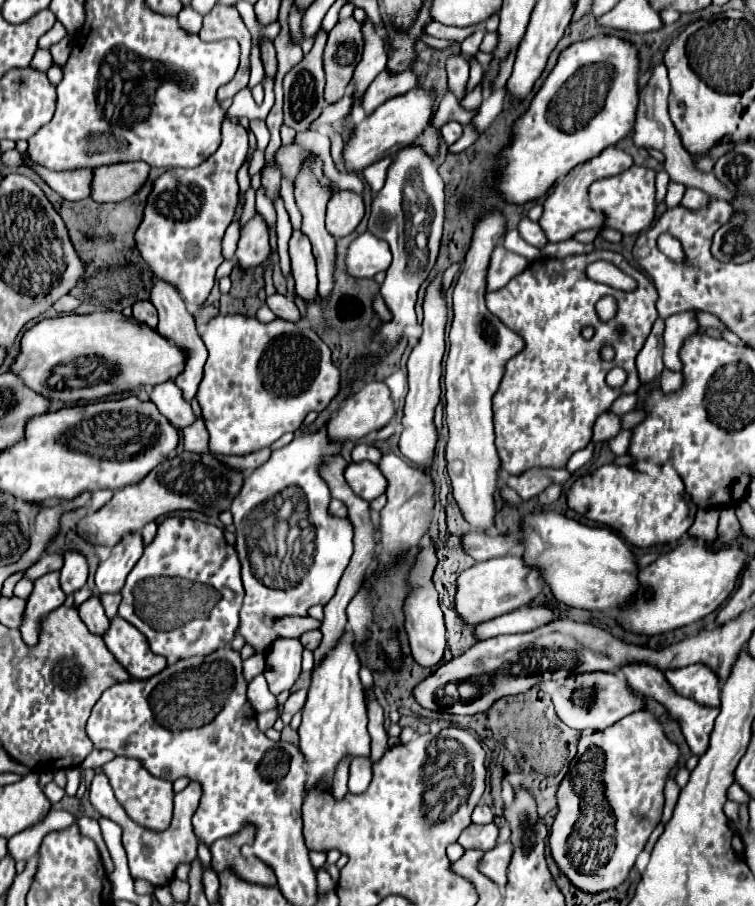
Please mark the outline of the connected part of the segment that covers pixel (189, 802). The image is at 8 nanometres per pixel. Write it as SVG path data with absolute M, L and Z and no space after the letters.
M105 776L105 806L101 806L101 816L117 822L121 828L123 828L123 848L127 850L127 858L129 858L129 870L131 870L131 876L133 880L149 880L153 886L163 886L167 882L173 880L173 874L175 874L175 868L179 862L191 862L197 858L197 836L193 834L193 826L191 826L191 816L193 812L197 810L197 804L199 804L199 796L201 796L201 788L199 784L191 782L183 792L175 794L173 802L175 802L175 808L173 808L173 822L169 824L167 830L149 830L149 828L143 828L141 824L133 822L125 808L117 802L115 794L113 794L113 788Z

